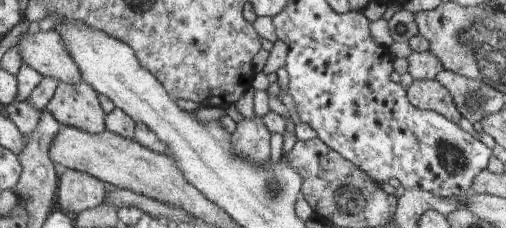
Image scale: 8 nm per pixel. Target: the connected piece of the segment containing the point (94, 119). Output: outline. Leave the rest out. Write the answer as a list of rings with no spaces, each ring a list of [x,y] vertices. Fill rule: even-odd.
[[[83,80],[76,84],[60,82],[46,109],[62,126],[76,127],[92,134],[104,132],[107,127],[104,126],[104,110],[98,102],[96,89]]]

